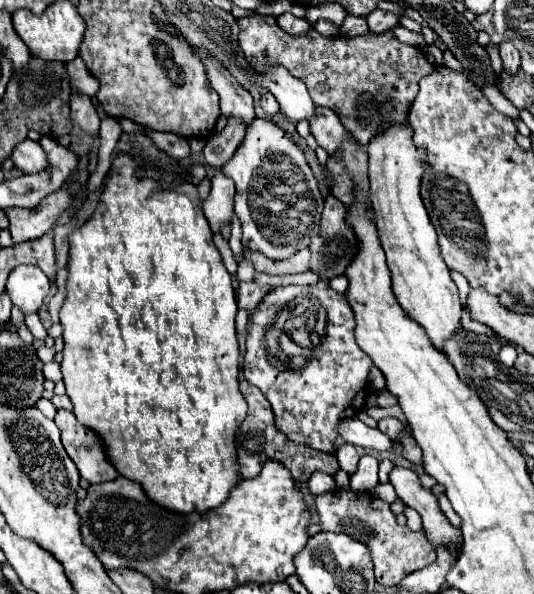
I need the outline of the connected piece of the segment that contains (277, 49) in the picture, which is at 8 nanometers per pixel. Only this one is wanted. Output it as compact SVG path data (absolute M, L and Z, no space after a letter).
M273 16L239 18L239 46L245 60L261 68L265 64L281 64L293 76L305 82L313 102L337 112L341 124L363 146L393 122L407 118L407 108L419 92L419 80L433 72L433 64L425 54L413 46L401 44L393 32L365 34L365 36L333 36L325 38L311 30L305 36L289 36L283 32Z

